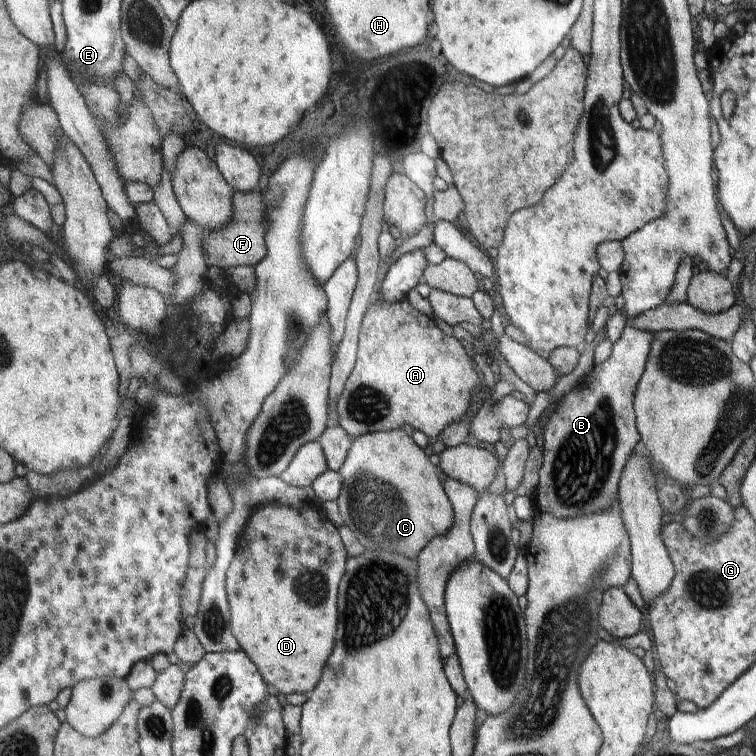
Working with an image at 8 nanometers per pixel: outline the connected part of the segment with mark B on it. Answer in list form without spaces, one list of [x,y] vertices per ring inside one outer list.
[[[625,325],[619,339],[612,343],[612,350],[609,354],[609,358],[607,358],[605,362],[601,362],[601,364],[593,365],[590,373],[580,377],[569,394],[561,397],[557,401],[556,409],[550,414],[545,426],[543,426],[543,456],[541,466],[538,470],[539,484],[537,484],[537,488],[535,488],[533,495],[530,497],[536,512],[548,513],[550,516],[556,517],[559,520],[565,520],[565,518],[577,518],[577,516],[591,514],[591,512],[599,512],[599,510],[603,510],[603,508],[609,508],[609,504],[613,504],[613,500],[618,496],[616,491],[618,488],[619,476],[621,476],[621,470],[623,470],[623,466],[625,466],[625,462],[630,454],[639,448],[640,438],[635,426],[632,398],[636,390],[636,385],[643,373],[645,362],[647,361],[651,338],[653,338],[653,333],[643,332],[643,330],[637,330],[637,328],[633,328],[633,326]]]

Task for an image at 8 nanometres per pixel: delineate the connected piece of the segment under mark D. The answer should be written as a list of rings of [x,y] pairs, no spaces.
[[[279,502],[264,504],[254,512],[249,520],[242,536],[239,540],[236,559],[229,568],[227,576],[227,591],[229,594],[229,603],[232,609],[232,630],[237,640],[240,641],[241,649],[257,664],[264,680],[273,685],[285,695],[313,691],[321,683],[324,676],[324,669],[327,667],[329,658],[333,655],[335,649],[335,632],[337,632],[337,606],[341,582],[347,574],[347,562],[349,562],[349,552],[345,547],[343,538],[339,533],[339,528],[327,518],[325,510],[317,504],[307,504],[303,510],[283,506]]]

